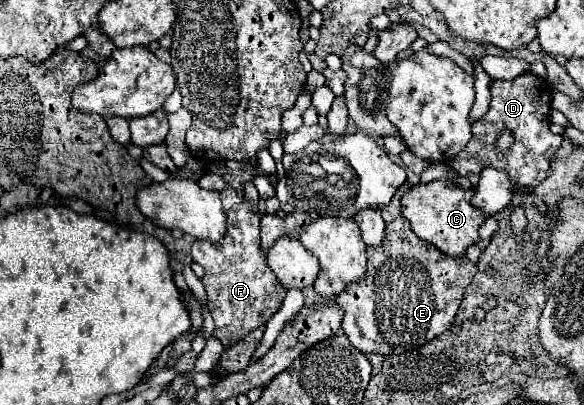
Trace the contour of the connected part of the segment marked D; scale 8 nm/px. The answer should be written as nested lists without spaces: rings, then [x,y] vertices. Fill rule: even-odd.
[[[522,73],[512,81],[492,81],[490,89],[492,103],[488,113],[484,115],[484,121],[472,125],[472,139],[460,151],[460,155],[450,161],[450,167],[462,177],[470,177],[470,173],[480,175],[484,167],[498,167],[510,173],[512,181],[516,181],[518,185],[536,187],[540,181],[546,179],[550,161],[562,143],[562,137],[554,135],[548,129],[552,85],[542,77]],[[502,131],[510,131],[514,137],[514,143],[508,151],[500,151],[496,147],[496,141],[502,135]]]

